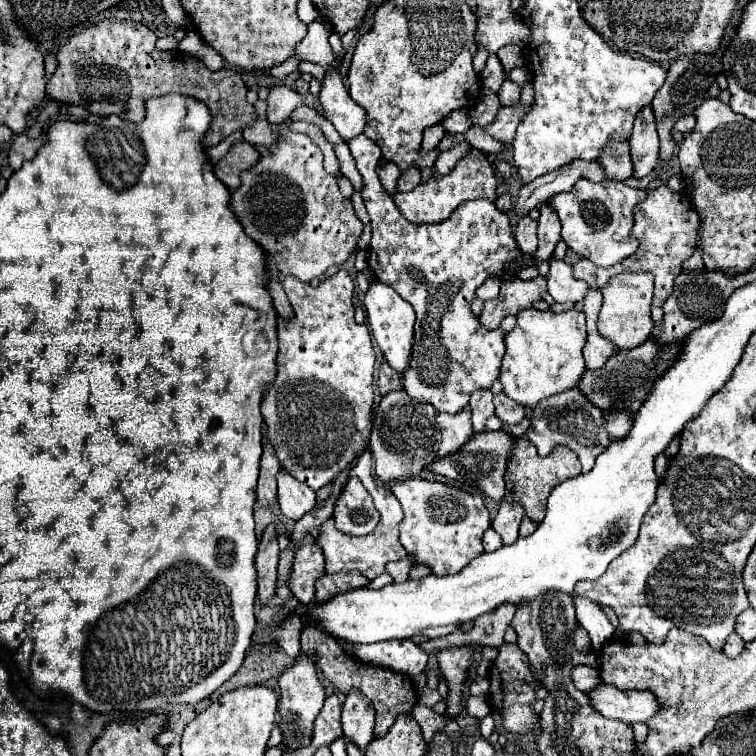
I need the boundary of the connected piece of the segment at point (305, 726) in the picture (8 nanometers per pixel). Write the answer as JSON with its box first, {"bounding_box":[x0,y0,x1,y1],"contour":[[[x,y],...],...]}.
{"bounding_box":[278,654,324,750],"contour":[[[302,654],[298,658],[298,662],[288,668],[280,678],[278,678],[278,686],[280,686],[280,706],[278,706],[278,724],[282,728],[284,740],[282,744],[290,750],[302,748],[310,744],[312,738],[312,724],[314,718],[318,716],[318,712],[322,710],[324,704],[324,688],[318,682],[318,672],[316,672],[316,664],[314,664],[314,656],[306,656]]]}

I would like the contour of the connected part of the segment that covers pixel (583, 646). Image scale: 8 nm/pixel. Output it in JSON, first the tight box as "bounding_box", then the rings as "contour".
{"bounding_box":[574,626,590,654],"contour":[[[578,626],[578,630],[574,632],[574,646],[580,650],[580,652],[584,652],[584,654],[590,654],[590,636],[588,636],[588,632],[582,628],[582,626]]]}

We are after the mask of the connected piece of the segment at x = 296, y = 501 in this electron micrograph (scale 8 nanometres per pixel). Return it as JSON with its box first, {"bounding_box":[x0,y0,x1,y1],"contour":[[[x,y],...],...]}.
{"bounding_box":[278,472,316,522],"contour":[[[278,472],[278,506],[286,518],[298,522],[316,508],[316,492],[290,474]]]}

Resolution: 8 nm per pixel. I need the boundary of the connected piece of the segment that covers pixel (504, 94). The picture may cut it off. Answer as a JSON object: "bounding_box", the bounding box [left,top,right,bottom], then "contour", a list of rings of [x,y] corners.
{"bounding_box":[498,80,520,106],"contour":[[[504,80],[502,88],[498,90],[498,98],[502,106],[514,106],[520,100],[520,86],[516,86],[512,80]]]}

